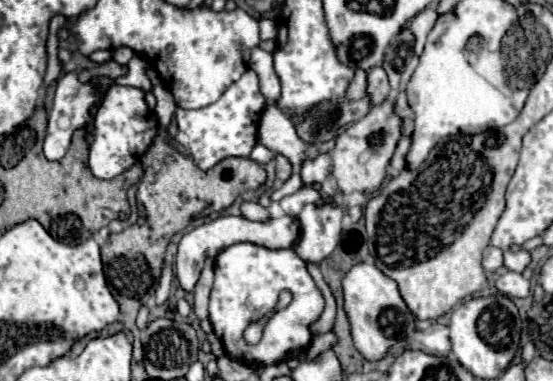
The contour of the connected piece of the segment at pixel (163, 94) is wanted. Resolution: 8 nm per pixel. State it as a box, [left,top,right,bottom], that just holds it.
[152,84,176,126]

